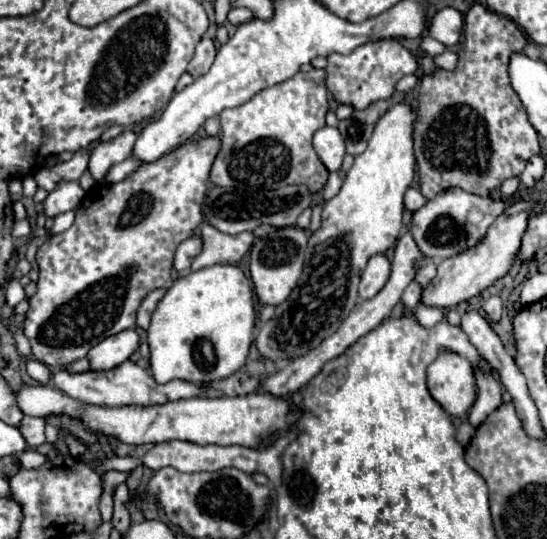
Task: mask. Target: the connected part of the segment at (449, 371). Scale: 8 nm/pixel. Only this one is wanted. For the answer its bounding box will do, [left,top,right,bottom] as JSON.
[428,352,476,416]

